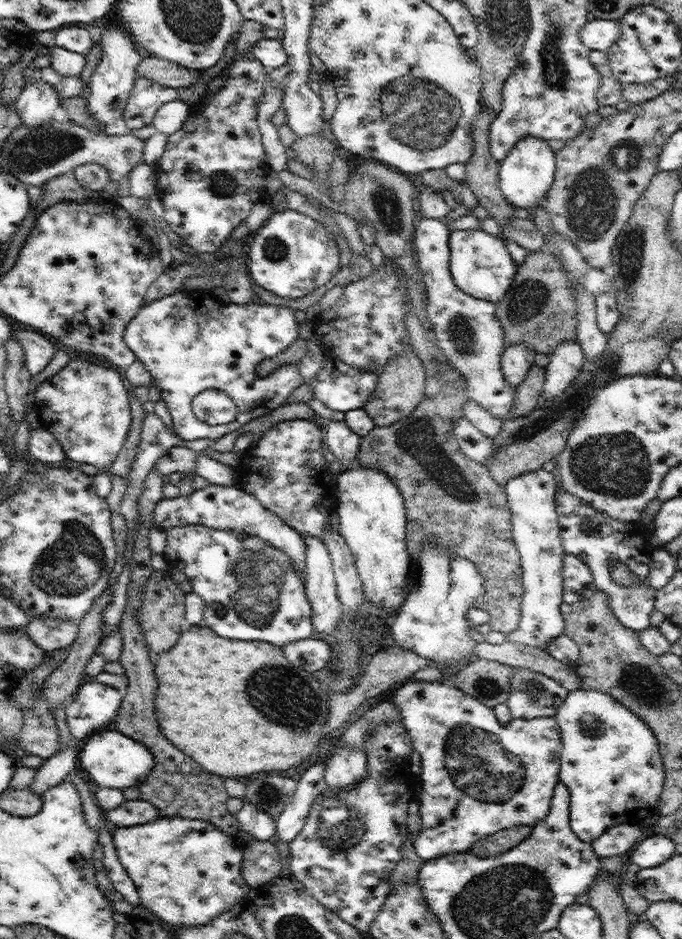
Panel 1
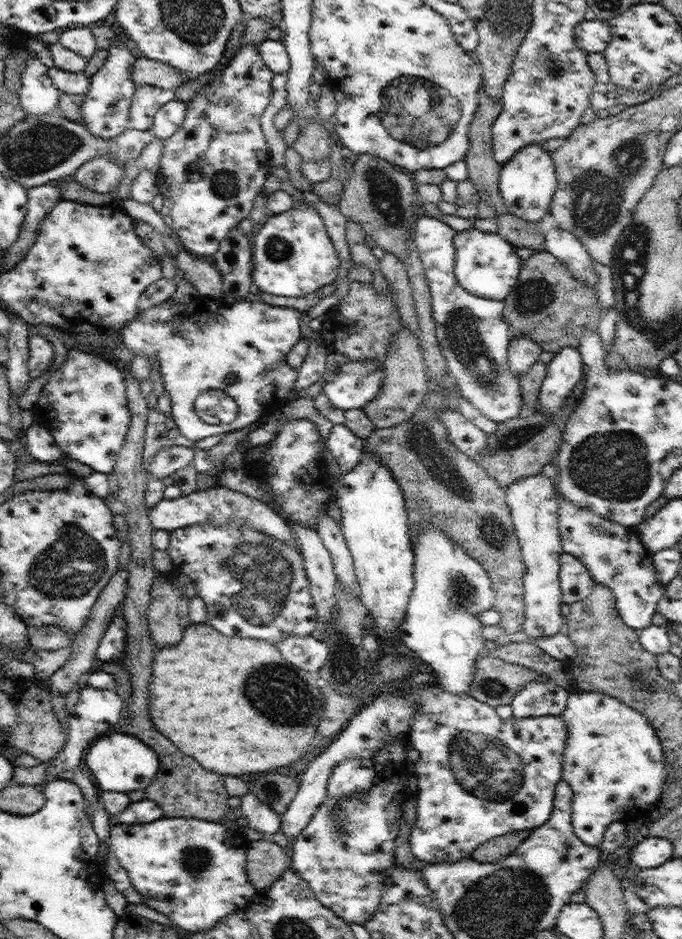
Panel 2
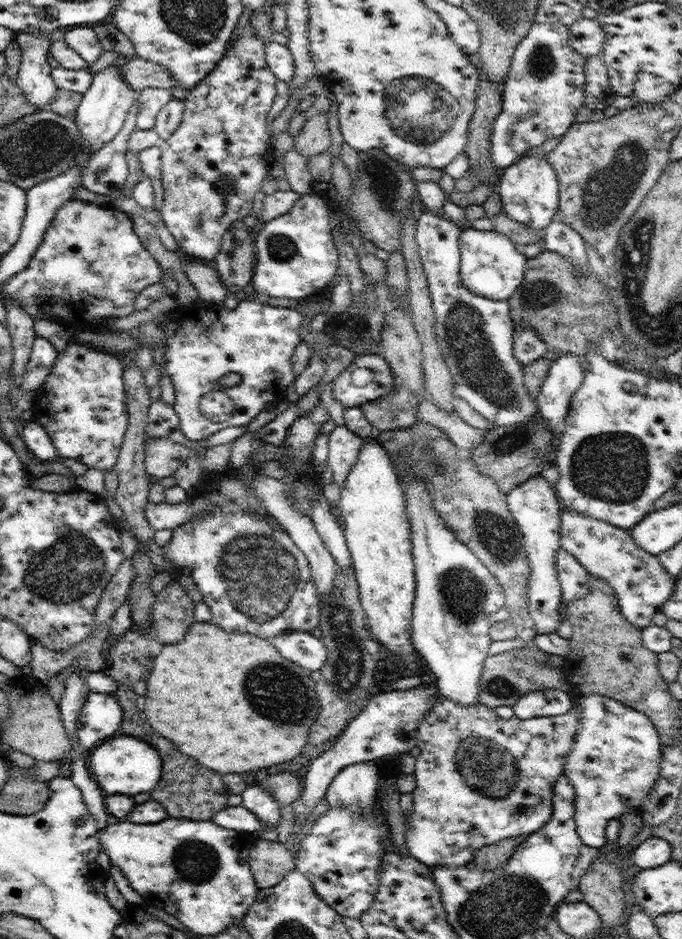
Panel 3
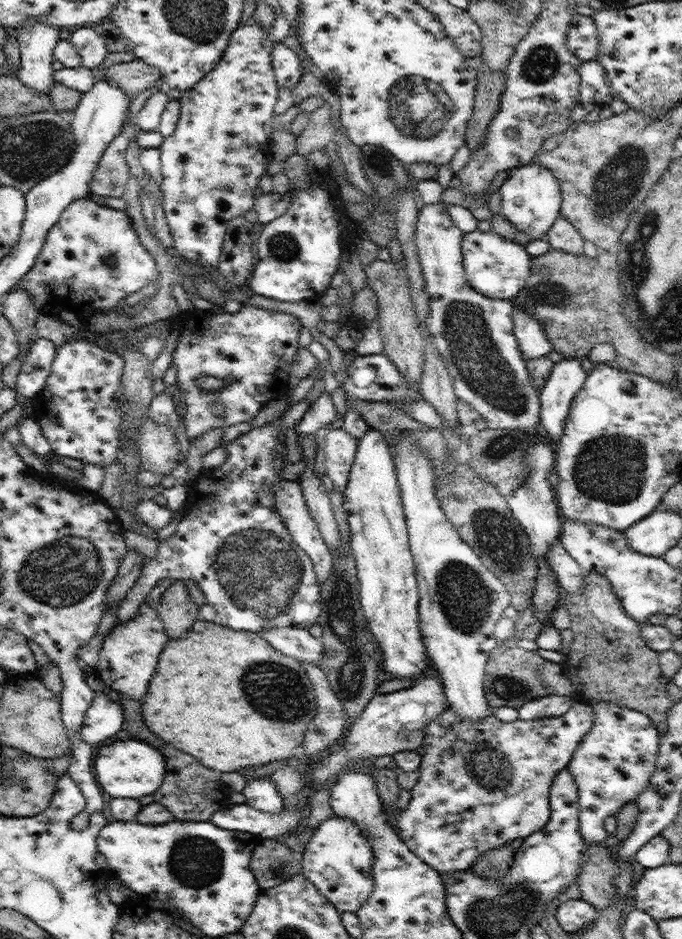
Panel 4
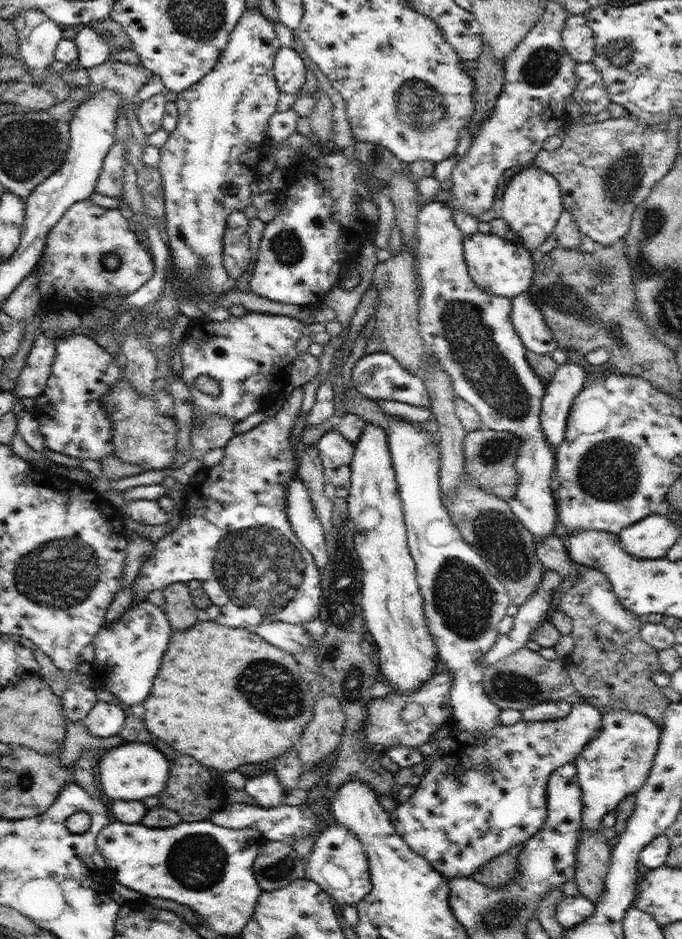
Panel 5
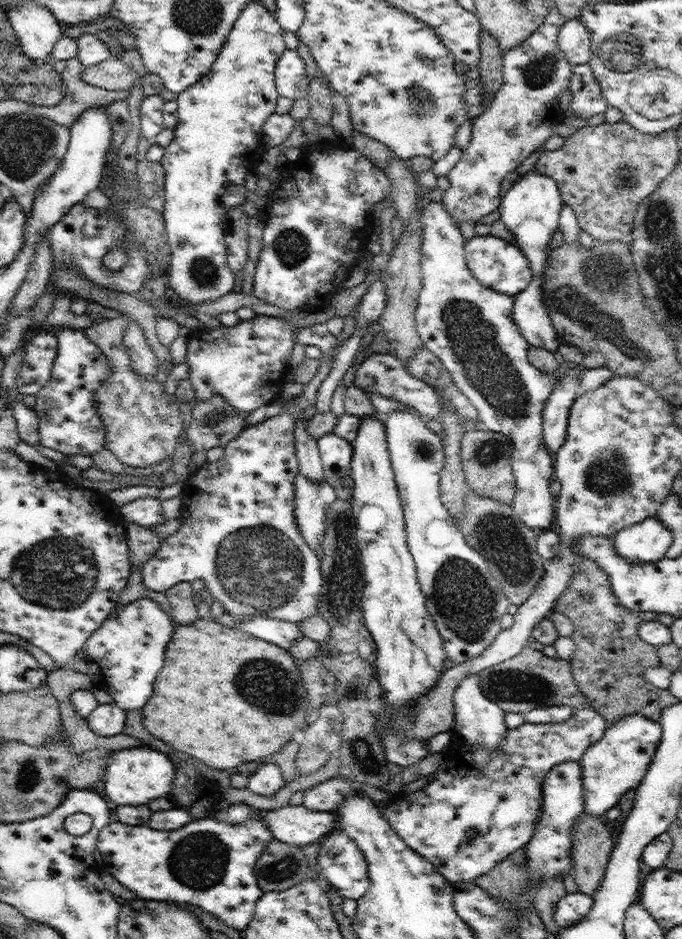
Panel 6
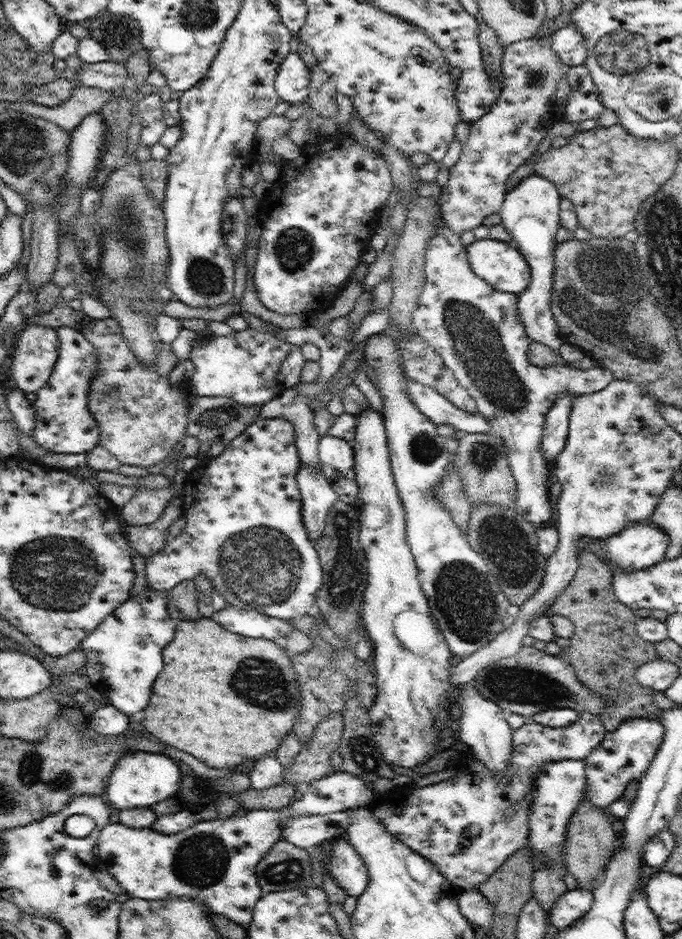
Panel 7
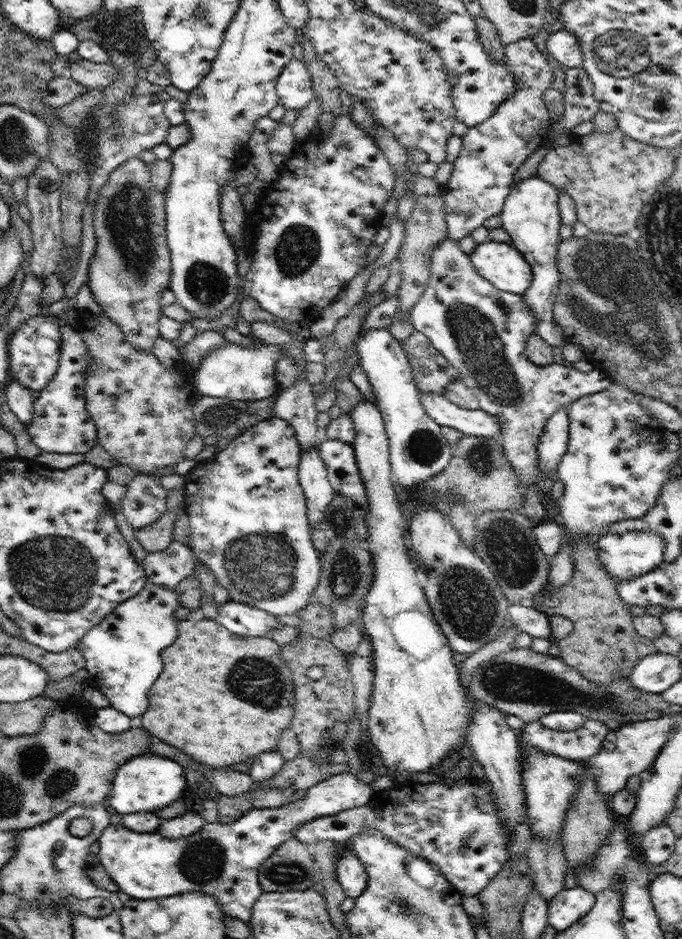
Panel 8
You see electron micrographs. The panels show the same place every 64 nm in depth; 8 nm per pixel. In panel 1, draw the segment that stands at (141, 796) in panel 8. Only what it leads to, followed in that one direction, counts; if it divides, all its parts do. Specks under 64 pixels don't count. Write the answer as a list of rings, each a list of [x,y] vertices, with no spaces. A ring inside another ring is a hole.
[[[113,727],[91,734],[79,750],[78,769],[90,774],[99,787],[127,789],[140,785],[150,775],[154,766],[154,756],[146,746],[133,738],[127,737]]]

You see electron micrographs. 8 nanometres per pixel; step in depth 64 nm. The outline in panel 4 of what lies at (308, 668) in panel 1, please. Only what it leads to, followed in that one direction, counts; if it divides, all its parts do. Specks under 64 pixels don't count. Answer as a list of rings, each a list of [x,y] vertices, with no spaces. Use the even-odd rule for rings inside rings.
[[[272,627],[264,629],[261,635],[276,649],[286,656],[314,663],[319,666],[323,657],[324,647],[320,639],[316,639],[308,629],[300,627]]]

